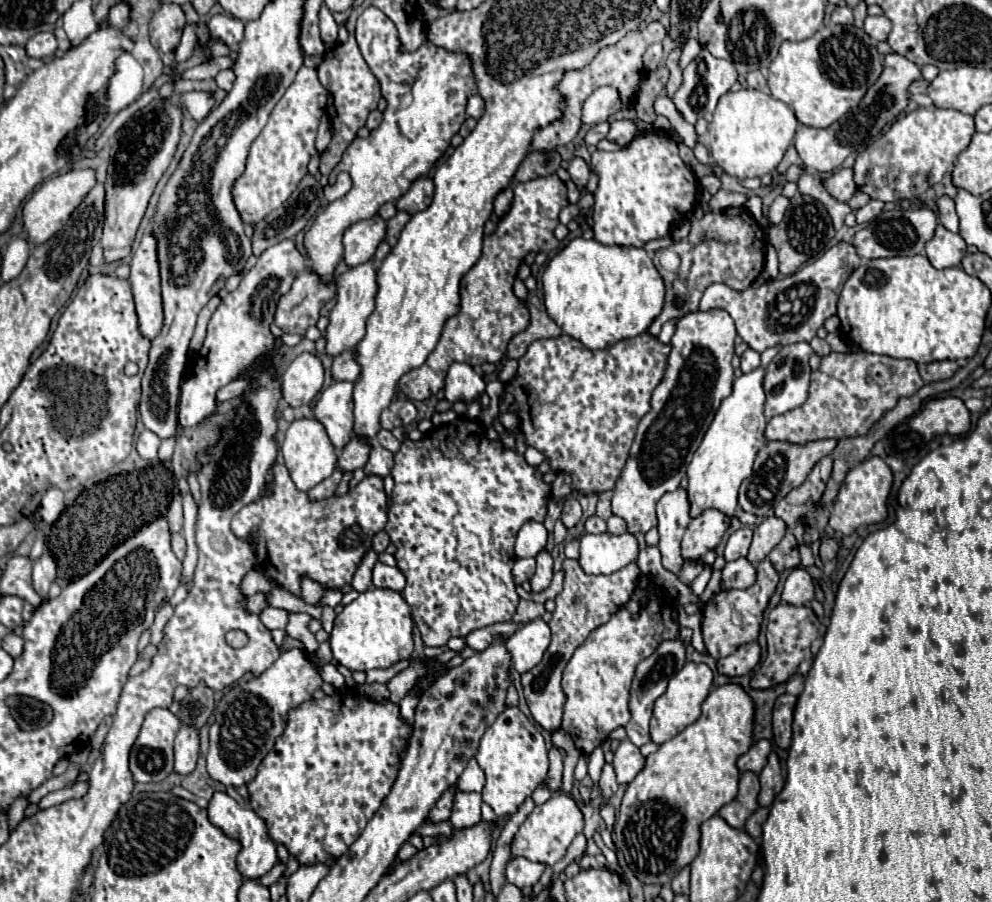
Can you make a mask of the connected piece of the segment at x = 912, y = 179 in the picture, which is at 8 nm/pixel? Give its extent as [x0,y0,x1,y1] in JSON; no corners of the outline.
[852,105,976,203]

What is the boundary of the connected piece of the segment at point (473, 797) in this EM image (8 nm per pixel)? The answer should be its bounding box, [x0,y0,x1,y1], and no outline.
[450,789,482,829]

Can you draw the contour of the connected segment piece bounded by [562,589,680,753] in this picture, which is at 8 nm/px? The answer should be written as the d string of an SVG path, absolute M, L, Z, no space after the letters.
M658 589L654 597L641 607L636 619L632 619L626 609L620 609L608 623L594 629L574 651L562 675L562 689L568 697L564 705L562 729L572 737L580 751L592 753L608 739L610 731L624 727L630 721L628 691L638 663L650 657L662 641L678 639L680 625L672 613L674 599Z

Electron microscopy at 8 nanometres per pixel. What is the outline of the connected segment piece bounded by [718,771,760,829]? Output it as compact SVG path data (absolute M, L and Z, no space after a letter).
M752 771L742 773L742 777L740 777L740 791L738 791L736 799L732 803L724 805L718 811L718 815L726 823L730 823L730 827L744 829L746 819L758 809L758 791L760 791L758 775L752 773Z

